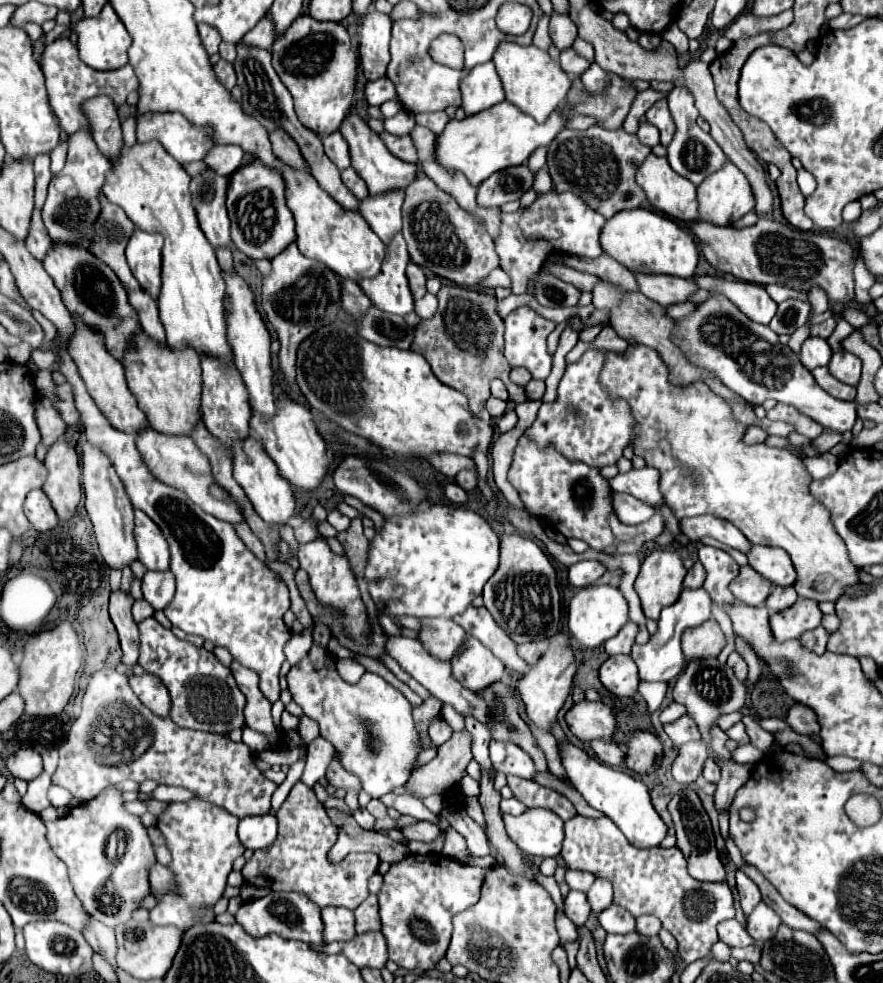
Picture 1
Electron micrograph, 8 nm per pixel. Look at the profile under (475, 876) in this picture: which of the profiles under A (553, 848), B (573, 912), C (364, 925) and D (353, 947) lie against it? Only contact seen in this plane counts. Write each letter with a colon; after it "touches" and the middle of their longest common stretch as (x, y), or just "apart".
A: apart
B: apart
C: touches (379, 913)
D: touches (386, 944)

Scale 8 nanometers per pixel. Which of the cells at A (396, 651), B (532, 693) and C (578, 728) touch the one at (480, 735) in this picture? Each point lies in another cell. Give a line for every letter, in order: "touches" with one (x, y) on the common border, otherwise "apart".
A: touches (477, 719)
B: apart
C: apart

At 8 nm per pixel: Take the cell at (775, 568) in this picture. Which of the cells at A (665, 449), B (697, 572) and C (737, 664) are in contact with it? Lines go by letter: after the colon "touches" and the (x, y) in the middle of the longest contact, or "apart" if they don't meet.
A: touches (785, 552)
B: apart
C: apart

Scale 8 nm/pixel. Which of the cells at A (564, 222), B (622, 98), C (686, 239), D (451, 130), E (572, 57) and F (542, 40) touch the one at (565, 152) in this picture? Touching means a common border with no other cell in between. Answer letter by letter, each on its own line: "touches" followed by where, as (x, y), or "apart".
A: touches (582, 201)
B: touches (607, 128)
C: touches (624, 209)
D: touches (556, 138)
E: apart
F: apart

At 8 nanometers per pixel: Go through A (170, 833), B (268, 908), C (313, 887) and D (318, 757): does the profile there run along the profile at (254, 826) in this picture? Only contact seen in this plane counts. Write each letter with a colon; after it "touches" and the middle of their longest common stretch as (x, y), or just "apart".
A: touches (239, 837)
B: apart
C: touches (274, 840)
D: apart

